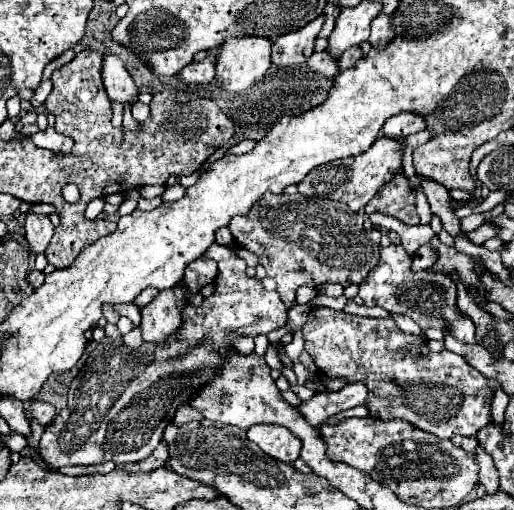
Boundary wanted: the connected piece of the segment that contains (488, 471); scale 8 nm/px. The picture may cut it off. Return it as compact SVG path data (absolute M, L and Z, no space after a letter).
M476 449L476 459L480 465L480 479L478 483L486 489L486 493L494 493L498 491L498 477L496 477L496 467L492 465L492 459L488 457L488 453L484 453L484 449Z

